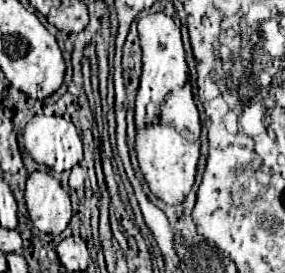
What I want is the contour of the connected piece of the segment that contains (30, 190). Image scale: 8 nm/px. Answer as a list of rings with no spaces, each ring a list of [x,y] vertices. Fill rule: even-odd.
[[[34,171],[24,189],[28,217],[42,233],[62,233],[72,217],[70,195],[46,171]]]

